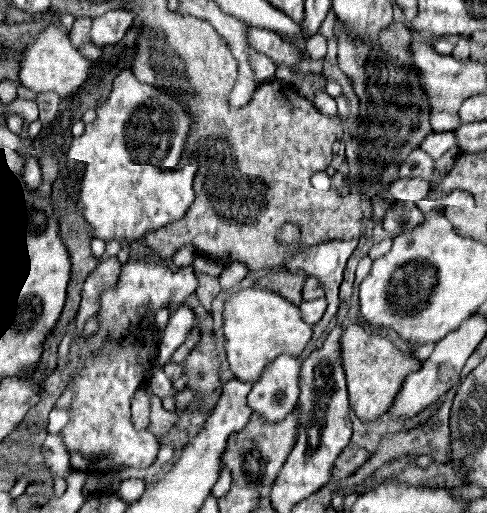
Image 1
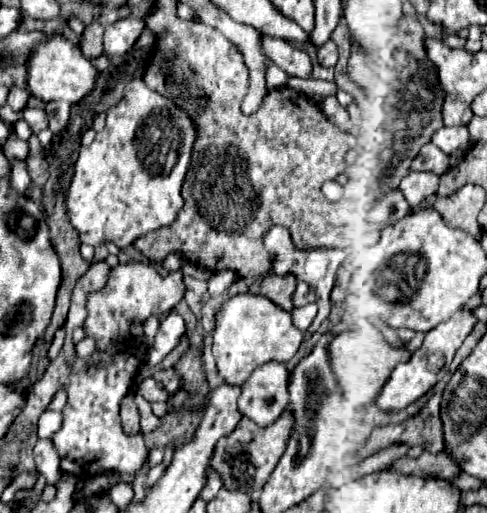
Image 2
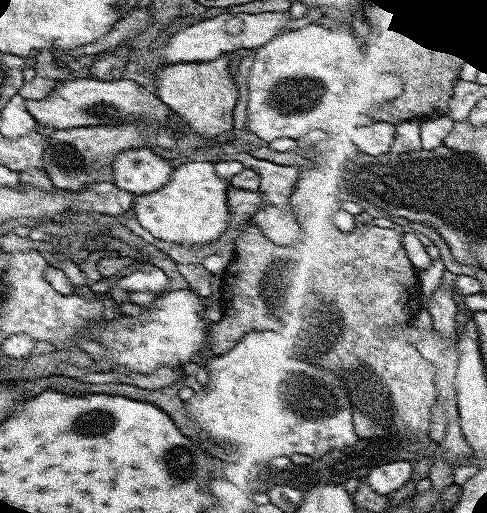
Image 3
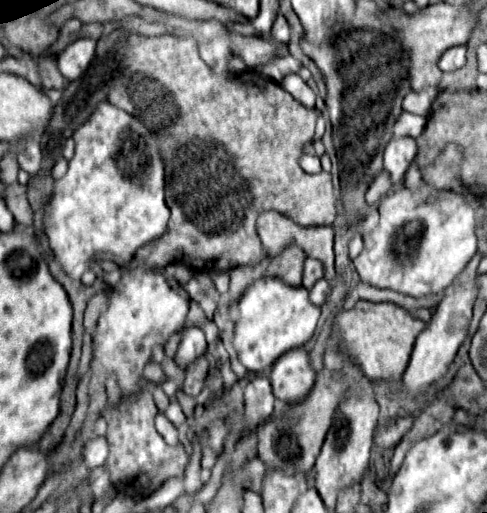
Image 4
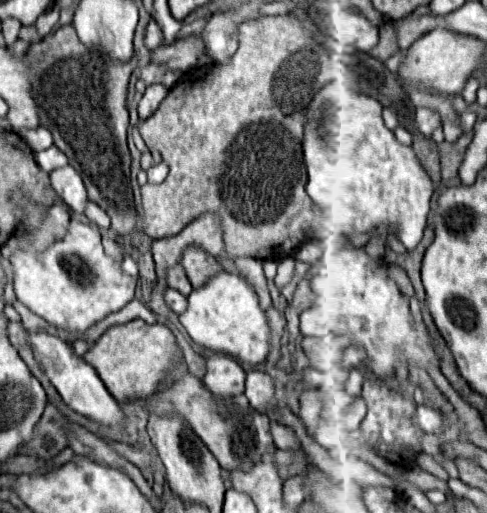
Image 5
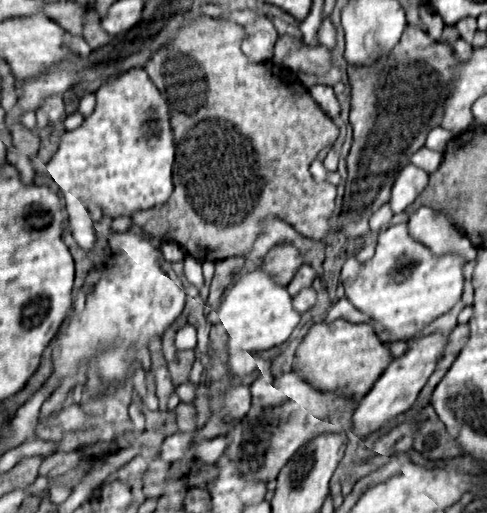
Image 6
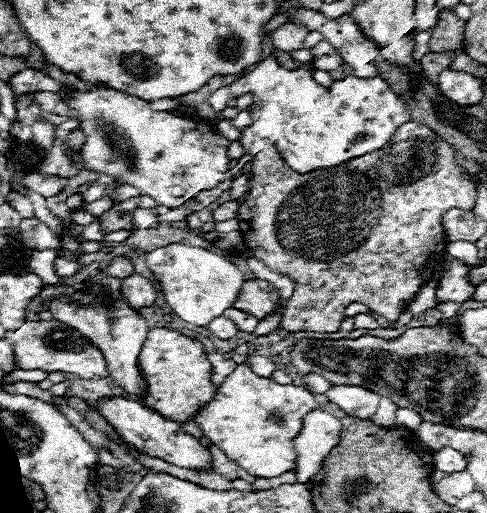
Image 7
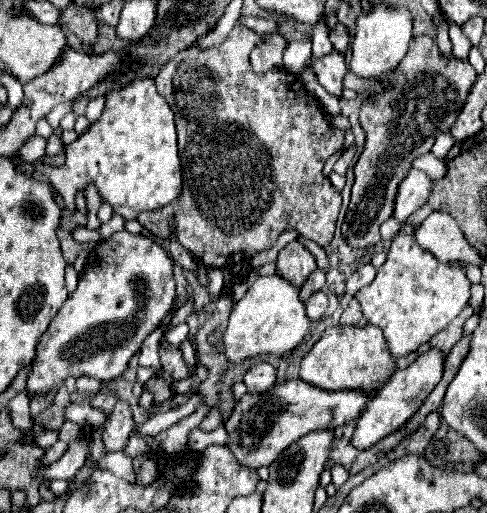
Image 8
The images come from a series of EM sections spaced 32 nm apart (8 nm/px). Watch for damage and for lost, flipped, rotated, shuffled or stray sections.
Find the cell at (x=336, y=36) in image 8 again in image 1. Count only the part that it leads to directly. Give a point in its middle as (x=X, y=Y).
(x=316, y=46)

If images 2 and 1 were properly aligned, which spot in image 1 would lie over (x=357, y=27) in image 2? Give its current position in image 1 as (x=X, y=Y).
(x=344, y=19)

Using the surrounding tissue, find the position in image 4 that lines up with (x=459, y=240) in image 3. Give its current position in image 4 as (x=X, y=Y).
(x=321, y=50)

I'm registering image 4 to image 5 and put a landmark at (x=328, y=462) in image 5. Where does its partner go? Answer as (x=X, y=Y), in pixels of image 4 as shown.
(x=212, y=482)

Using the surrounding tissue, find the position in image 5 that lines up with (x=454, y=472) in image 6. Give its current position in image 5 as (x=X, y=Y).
(x=24, y=472)

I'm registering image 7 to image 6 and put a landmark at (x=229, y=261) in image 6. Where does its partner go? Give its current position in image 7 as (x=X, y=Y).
(x=242, y=244)

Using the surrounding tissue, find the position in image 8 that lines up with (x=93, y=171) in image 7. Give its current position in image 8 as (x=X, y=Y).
(x=120, y=371)

